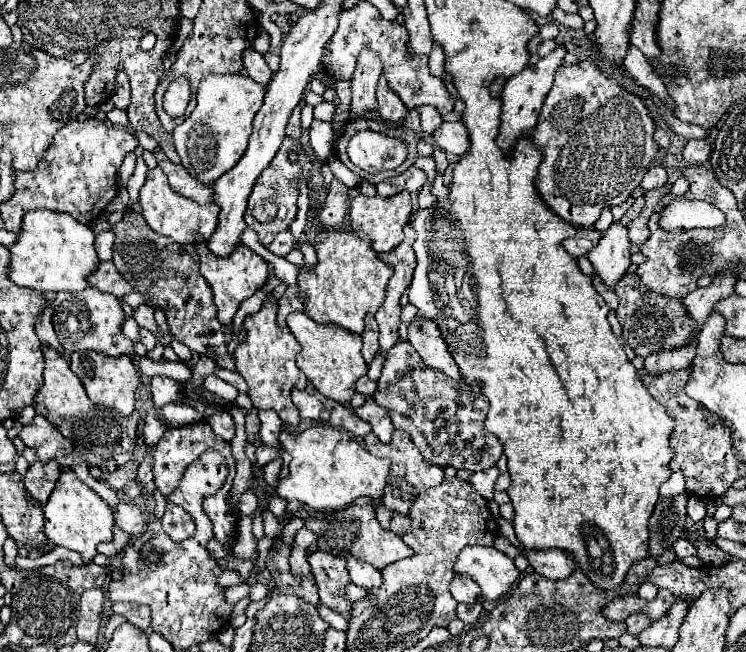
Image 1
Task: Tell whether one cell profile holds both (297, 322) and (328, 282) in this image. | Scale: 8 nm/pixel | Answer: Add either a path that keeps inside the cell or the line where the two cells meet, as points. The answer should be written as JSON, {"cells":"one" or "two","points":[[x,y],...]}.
{"cells":"two","points":[[304,310],[317,323],[334,323],[348,329],[351,333],[362,334]]}

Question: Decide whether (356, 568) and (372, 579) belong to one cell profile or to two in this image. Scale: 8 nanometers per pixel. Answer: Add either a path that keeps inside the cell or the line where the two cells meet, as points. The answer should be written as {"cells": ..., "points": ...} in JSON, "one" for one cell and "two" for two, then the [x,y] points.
{"cells":"one","points":[[364,577]]}

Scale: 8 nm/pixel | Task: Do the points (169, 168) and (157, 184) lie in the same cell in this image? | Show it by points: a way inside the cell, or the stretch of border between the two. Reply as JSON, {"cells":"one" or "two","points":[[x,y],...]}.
{"cells":"two","points":[[158,166],[167,176],[168,186],[171,186],[171,189],[176,194],[182,195],[196,204],[204,205],[213,202]]}

